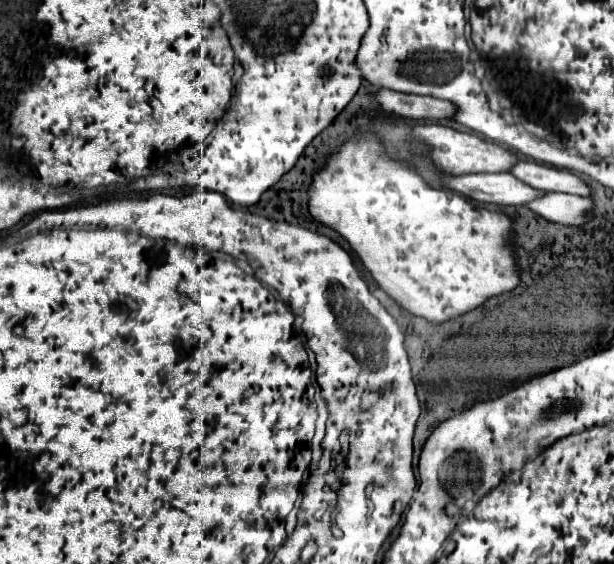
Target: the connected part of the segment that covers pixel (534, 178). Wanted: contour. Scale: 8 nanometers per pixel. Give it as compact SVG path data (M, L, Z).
M518 160L510 168L510 174L536 190L568 192L568 194L578 194L578 196L590 194L590 188L576 174L568 170L558 170L548 164L540 164L534 160Z

